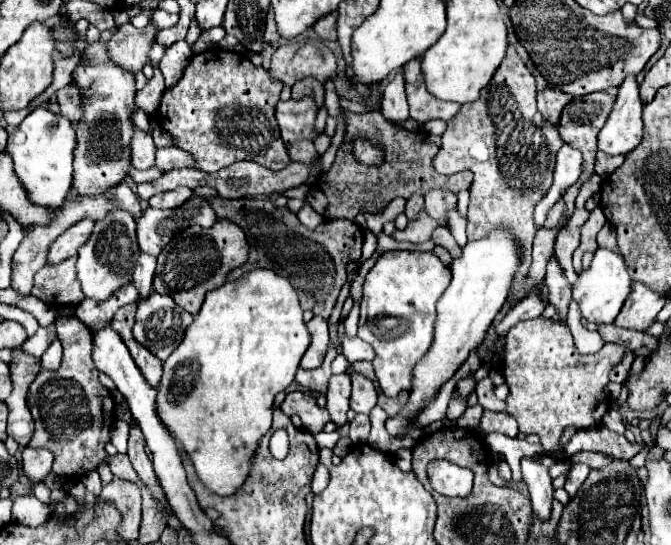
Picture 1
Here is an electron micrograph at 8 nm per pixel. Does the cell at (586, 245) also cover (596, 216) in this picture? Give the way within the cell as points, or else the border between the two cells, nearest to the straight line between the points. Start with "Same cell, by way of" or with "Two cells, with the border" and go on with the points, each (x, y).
Same cell, by way of (589, 231)

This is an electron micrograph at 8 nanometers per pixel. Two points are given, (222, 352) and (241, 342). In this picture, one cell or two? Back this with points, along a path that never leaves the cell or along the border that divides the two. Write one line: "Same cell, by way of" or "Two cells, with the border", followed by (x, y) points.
Same cell, by way of (233, 349)

